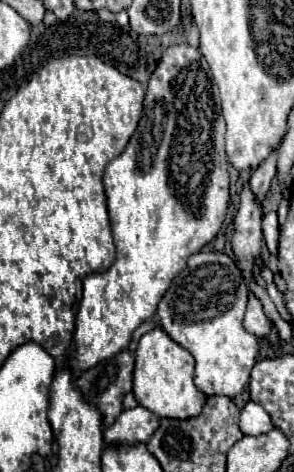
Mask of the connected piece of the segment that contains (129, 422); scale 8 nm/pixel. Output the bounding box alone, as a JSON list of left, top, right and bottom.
[103,406,159,446]

